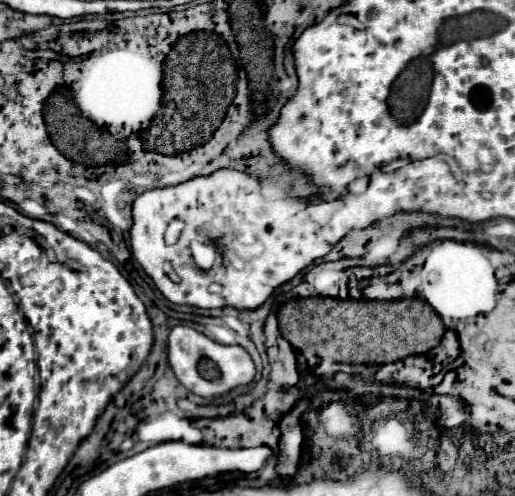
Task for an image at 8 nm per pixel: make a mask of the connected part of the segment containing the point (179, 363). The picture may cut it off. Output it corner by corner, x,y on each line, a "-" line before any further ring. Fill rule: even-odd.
173,327
169,333
169,363
178,381
191,393
215,399
255,379
255,365
239,345
219,345
191,327

